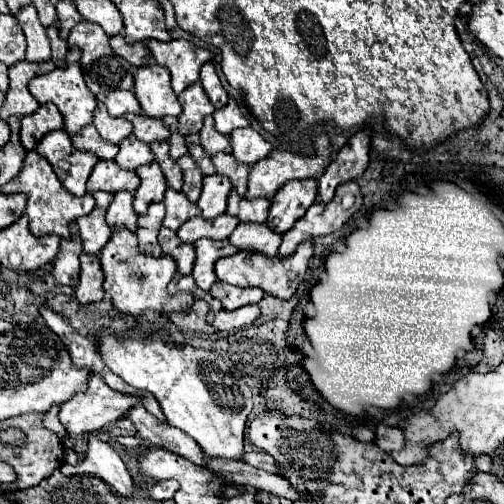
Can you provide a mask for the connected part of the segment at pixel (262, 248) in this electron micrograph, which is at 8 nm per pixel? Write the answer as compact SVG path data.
M239 223L229 241L237 249L253 249L275 257L281 245L281 233L273 231L267 223Z

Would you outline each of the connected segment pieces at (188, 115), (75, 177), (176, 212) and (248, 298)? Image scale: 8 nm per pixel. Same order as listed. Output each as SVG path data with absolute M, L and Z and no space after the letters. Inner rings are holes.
M193 83L179 95L179 103L183 107L183 113L179 115L179 133L189 135L189 133L199 133L203 127L205 115L211 115L215 107L211 105L209 97L205 95L205 89L201 83Z
M65 129L47 133L35 147L39 155L43 155L53 171L57 173L63 187L73 195L85 195L85 183L99 161L95 155L89 155L87 151L77 151L71 143L71 137Z
M167 189L163 201L165 201L165 207L167 207L167 215L165 215L163 227L169 227L171 231L177 231L187 219L191 219L191 217L201 213L195 207L195 203L189 203L189 199L181 191Z
M217 281L211 289L211 295L221 299L223 307L233 311L233 309L239 309L243 305L251 305L251 303L259 303L261 297L265 295L259 287L247 287L247 289L241 289L241 287L233 287L233 285L227 285L223 281Z

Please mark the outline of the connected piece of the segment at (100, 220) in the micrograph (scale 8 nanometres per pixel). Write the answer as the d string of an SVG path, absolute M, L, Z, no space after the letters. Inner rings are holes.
M97 191L93 193L95 197L95 209L77 219L79 225L79 235L83 239L83 251L89 255L99 255L105 243L111 239L111 227L105 223L105 211L109 203L113 201L113 195Z

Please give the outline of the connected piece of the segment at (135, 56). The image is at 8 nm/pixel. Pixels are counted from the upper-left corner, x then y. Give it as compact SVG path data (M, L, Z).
M113 35L111 37L111 47L113 47L113 51L117 51L117 55L125 57L129 63L133 63L137 67L151 63L151 51L147 49L147 45L143 41L137 41L137 43L129 45L129 43L125 43L123 35Z

